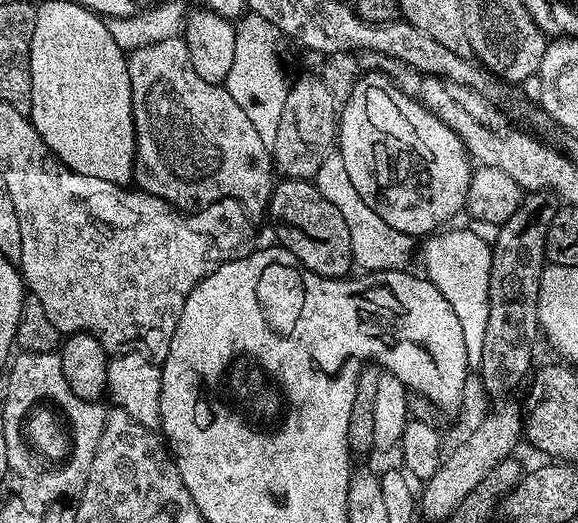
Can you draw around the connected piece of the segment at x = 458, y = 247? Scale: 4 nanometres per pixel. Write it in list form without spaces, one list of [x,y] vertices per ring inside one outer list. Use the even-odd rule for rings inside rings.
[[[468,227],[461,229],[450,228],[448,231],[437,231],[432,235],[424,238],[423,244],[420,246],[419,257],[421,253],[421,261],[425,264],[423,269],[424,276],[428,277],[429,282],[435,287],[439,287],[439,291],[447,303],[451,303],[451,311],[455,311],[455,315],[459,315],[459,323],[463,327],[463,339],[467,343],[467,351],[469,352],[470,362],[477,363],[481,358],[481,348],[483,347],[484,331],[487,329],[488,319],[488,283],[491,279],[491,263],[493,251],[491,246],[485,243],[478,236],[473,235]]]

